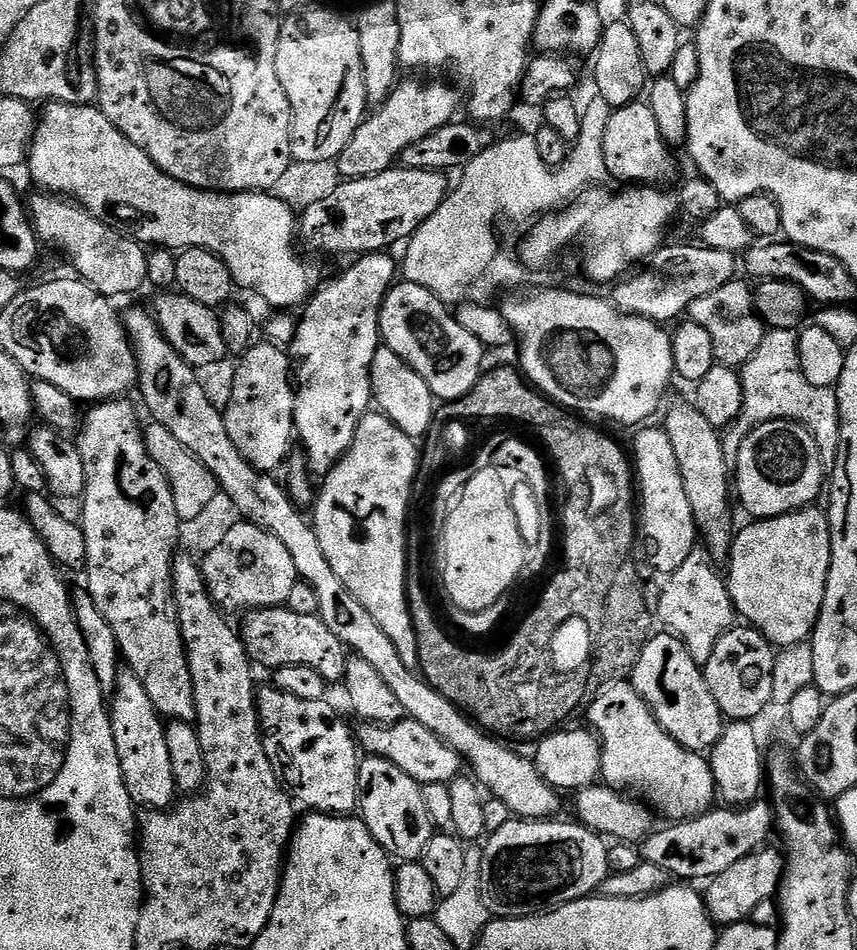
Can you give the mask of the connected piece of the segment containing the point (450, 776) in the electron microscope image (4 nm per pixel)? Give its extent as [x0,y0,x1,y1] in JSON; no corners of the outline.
[358,718,462,786]

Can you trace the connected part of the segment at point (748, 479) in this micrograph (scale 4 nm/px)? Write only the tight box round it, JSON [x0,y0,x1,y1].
[734,420,825,520]

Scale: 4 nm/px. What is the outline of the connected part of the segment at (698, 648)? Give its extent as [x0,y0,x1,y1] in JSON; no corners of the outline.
[658,546,738,666]

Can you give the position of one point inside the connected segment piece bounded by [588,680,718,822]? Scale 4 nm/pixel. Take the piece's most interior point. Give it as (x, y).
(635, 752)

